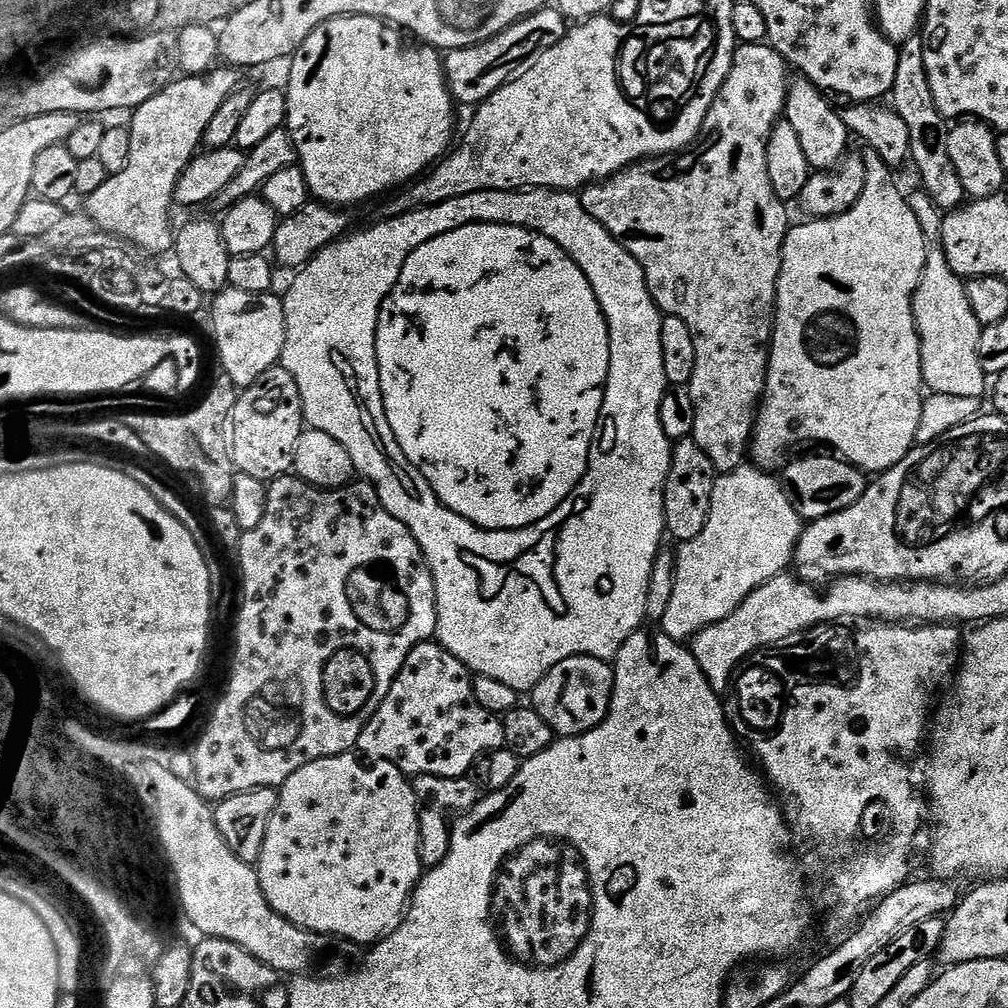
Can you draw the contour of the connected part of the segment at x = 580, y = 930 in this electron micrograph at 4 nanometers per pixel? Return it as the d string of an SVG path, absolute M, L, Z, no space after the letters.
M535 840L526 845L525 848L518 849L514 855L509 856L504 861L504 866L501 868L499 876L496 877L496 887L492 889L492 910L498 917L498 928L502 933L503 943L516 959L529 966L563 964L565 960L569 960L576 953L578 946L586 938L588 928L592 925L592 913L594 911L594 888L588 879L588 870L584 867L579 852L563 842L550 840Z

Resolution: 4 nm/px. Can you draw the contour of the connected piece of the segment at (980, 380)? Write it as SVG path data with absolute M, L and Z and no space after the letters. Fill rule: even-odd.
M923 190L909 191L907 197L910 210L914 210L914 218L918 218L918 226L922 226L928 247L926 266L912 299L916 329L920 335L924 383L927 391L932 394L981 399L990 384L978 358L982 326L978 318L974 318L974 310L970 310L970 301L964 289L965 281L956 276L954 270L950 270L950 262L946 262L946 254L940 247L941 209Z

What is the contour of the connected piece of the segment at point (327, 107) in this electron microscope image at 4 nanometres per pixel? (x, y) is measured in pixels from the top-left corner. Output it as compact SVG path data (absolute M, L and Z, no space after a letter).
M339 16L322 22L322 26L312 31L306 42L302 42L296 55L291 57L292 69L288 72L288 84L286 83L288 98L286 127L288 133L292 135L298 166L304 171L309 193L321 204L348 206L344 204L360 204L371 196L383 197L385 195L383 192L387 188L392 188L395 184L407 185L421 174L427 173L433 165L443 160L449 149L453 147L452 127L456 124L457 109L454 107L452 91L448 88L448 80L444 77L444 61L441 53L431 46L420 46L420 49L403 48L400 45L399 35L401 36L401 33L393 25L383 20L376 20L373 16Z

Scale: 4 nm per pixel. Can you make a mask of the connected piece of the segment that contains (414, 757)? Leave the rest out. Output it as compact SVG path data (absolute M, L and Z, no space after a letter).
M440 643L414 646L390 686L390 694L366 722L356 743L359 755L372 762L398 766L409 778L467 777L481 756L504 747L503 719L478 702L473 679L467 666Z

